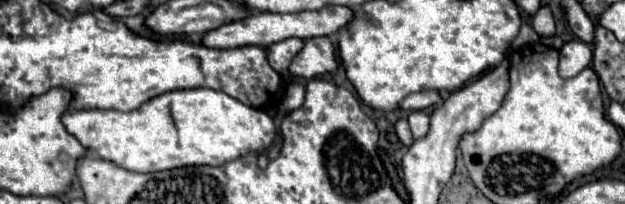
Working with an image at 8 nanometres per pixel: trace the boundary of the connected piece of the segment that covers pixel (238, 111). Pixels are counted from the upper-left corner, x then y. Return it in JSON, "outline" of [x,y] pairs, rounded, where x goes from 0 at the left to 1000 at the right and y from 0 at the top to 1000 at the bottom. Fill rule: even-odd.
{"outline":[[[317,431],[317,441],[278,441],[278,451],[266,451],[266,461],[256,461],[237,500],[230,500],[224,529],[211,539],[211,549],[192,549],[192,539],[109,539],[99,578],[106,637],[122,667],[131,716],[138,716],[141,735],[147,735],[150,755],[157,755],[160,775],[166,784],[179,784],[182,804],[208,833],[208,843],[253,843],[253,833],[275,833],[275,824],[294,824],[294,814],[358,814],[362,794],[371,794],[378,784],[381,765],[394,765],[394,755],[416,755],[422,745],[442,662],[442,618],[438,588],[422,549],[422,539],[410,539],[410,529],[400,529],[394,510],[387,510],[384,490],[365,471],[362,451],[352,451],[352,441],[336,441],[336,431]]]}

